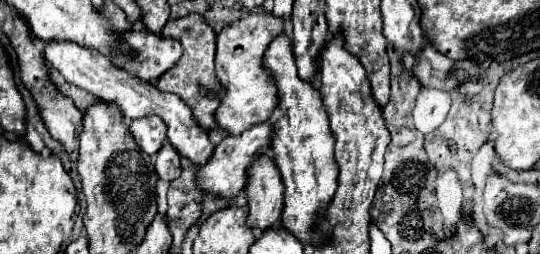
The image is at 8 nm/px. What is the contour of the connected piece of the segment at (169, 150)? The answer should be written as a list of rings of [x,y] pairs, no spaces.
[[[165,144],[157,152],[157,162],[155,162],[155,172],[161,180],[175,180],[181,174],[181,156],[171,144]]]

